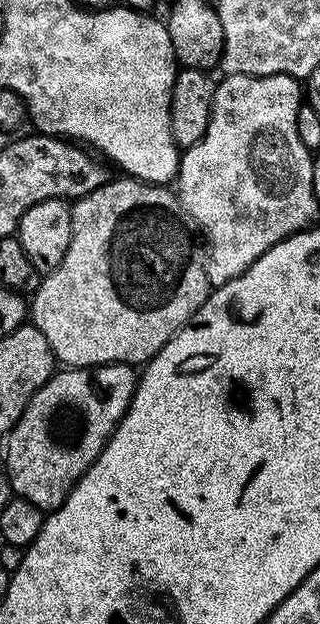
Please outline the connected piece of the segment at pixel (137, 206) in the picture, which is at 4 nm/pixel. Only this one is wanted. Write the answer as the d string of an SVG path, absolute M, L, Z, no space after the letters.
M127 175L117 176L109 179L90 191L84 197L75 198L72 205L72 234L70 235L70 247L66 247L66 259L55 269L53 273L47 274L40 286L35 286L36 294L30 297L30 321L38 331L46 337L46 343L52 348L53 358L61 366L74 369L91 369L94 365L131 365L133 367L143 366L170 338L187 323L190 318L206 303L210 286L206 275L206 245L202 240L202 234L192 214L187 213L182 207L179 196L171 188L162 185L151 185L149 181L140 181L136 177Z

